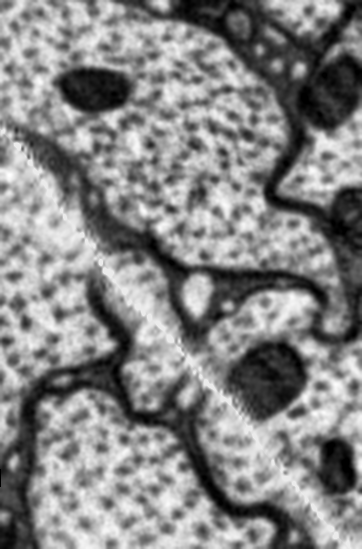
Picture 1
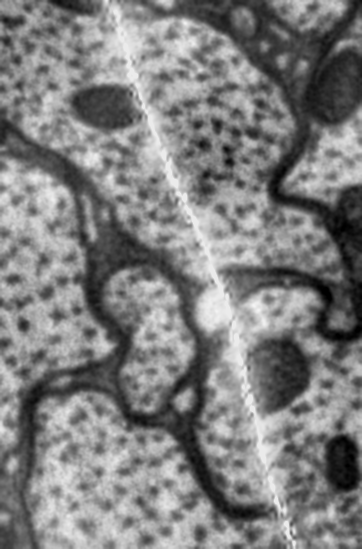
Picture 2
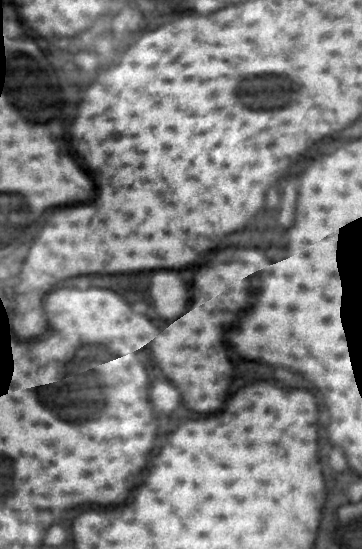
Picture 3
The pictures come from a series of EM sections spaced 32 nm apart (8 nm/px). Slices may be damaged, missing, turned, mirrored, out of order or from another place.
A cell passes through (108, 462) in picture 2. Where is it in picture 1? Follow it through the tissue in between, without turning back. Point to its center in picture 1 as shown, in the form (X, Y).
(125, 533)

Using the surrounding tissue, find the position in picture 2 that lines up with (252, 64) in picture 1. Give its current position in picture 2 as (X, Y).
(255, 61)

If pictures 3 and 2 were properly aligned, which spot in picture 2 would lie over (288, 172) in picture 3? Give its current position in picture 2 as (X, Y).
(90, 188)

